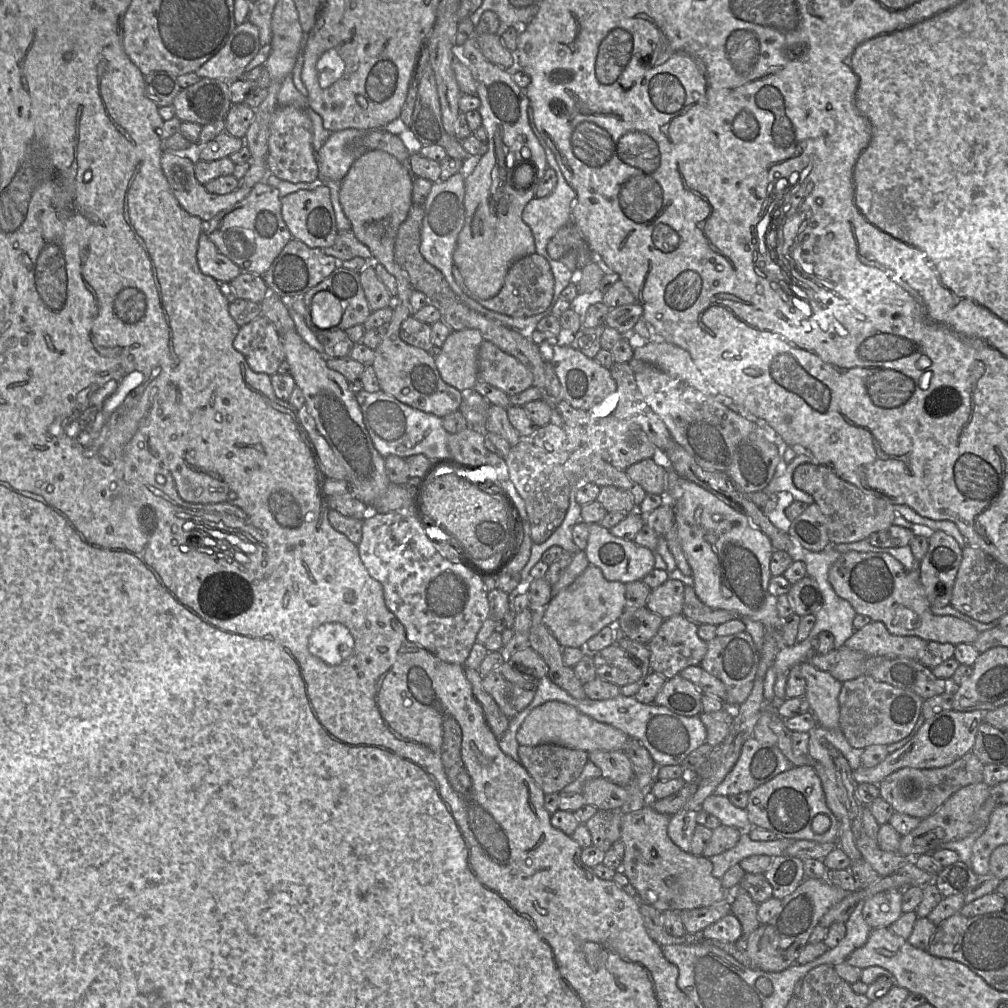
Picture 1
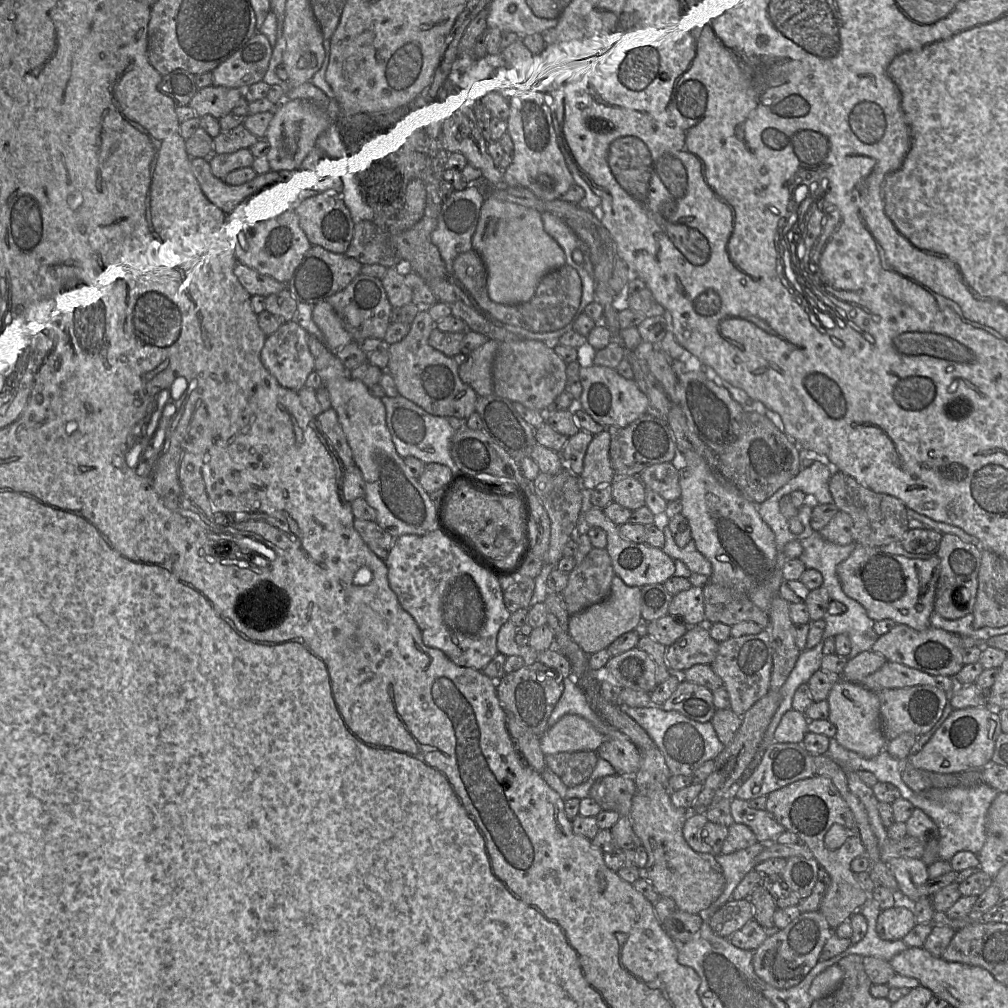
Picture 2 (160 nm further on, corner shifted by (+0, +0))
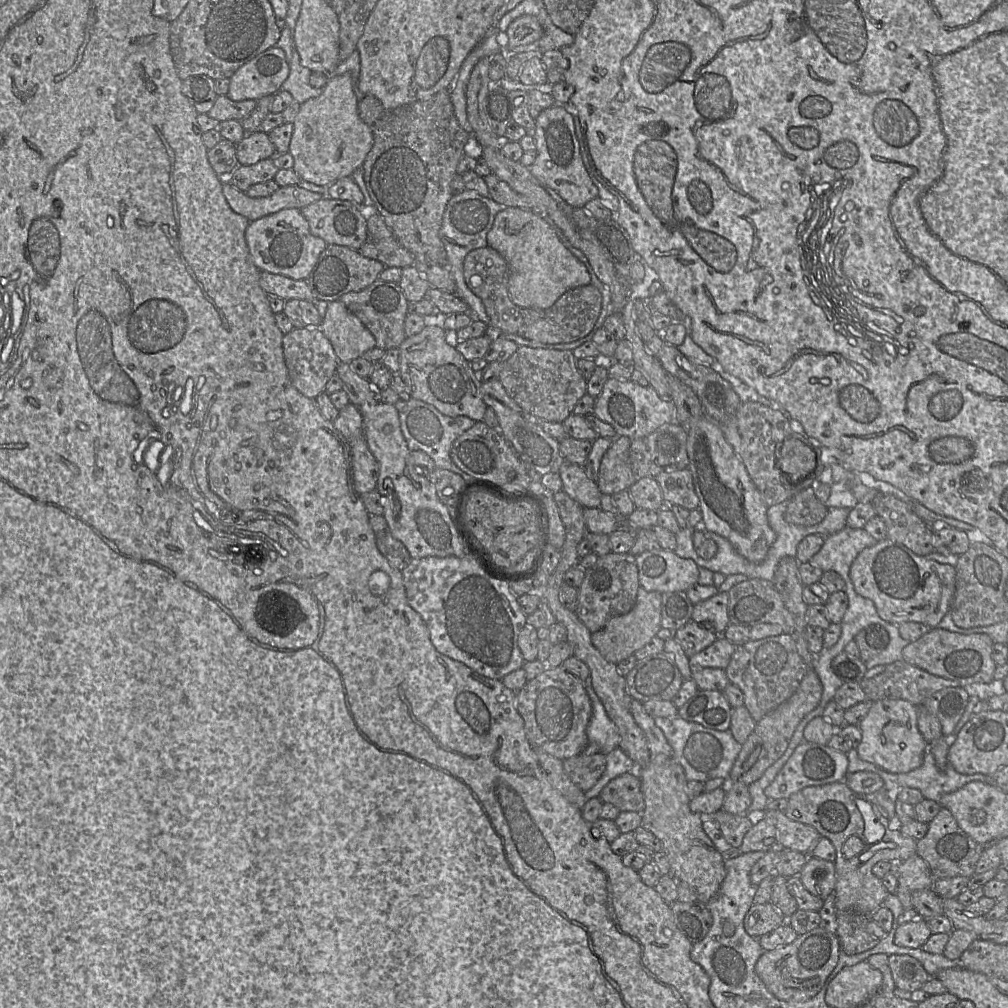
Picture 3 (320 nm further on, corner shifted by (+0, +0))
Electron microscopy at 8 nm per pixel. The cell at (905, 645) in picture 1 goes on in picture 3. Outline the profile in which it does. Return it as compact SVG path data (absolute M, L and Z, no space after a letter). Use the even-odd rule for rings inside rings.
M934 627L902 650L902 660L935 676L950 679L964 687L972 683L990 684L996 664L991 657L994 642L985 633L961 634Z

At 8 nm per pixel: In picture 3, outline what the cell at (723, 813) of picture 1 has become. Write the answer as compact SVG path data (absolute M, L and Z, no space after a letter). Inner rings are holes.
M765 810L764 812L746 813L756 821L764 819L776 828L776 843L779 848L795 850L811 856L811 852L822 838L812 826L789 819L783 812Z

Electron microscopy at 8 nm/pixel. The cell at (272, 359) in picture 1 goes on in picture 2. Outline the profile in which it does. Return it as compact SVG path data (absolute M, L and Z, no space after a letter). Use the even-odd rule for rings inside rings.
M296 321L283 322L282 325L270 336L267 336L261 351L261 361L265 368L284 387L299 391L307 384L309 376L315 371L315 360L309 348L309 333Z

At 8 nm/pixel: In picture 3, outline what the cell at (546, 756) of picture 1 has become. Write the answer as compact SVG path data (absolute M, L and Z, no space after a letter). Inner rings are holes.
M602 753L580 754L563 760L564 771L583 792L596 784L605 768L606 756Z

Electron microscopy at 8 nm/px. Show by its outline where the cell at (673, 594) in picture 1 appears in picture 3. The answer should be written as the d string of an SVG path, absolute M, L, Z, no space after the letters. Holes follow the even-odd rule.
M727 592L718 593L694 605L691 621L713 633L719 629L719 621L723 621L724 632L729 625L727 605Z

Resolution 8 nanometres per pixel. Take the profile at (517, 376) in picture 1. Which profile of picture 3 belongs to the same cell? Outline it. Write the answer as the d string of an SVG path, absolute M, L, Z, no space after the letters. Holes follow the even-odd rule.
M519 346L516 352L503 362L498 377L507 394L527 413L550 422L562 423L573 412L575 404L587 393L587 380L577 368L577 359L570 350L537 349Z

